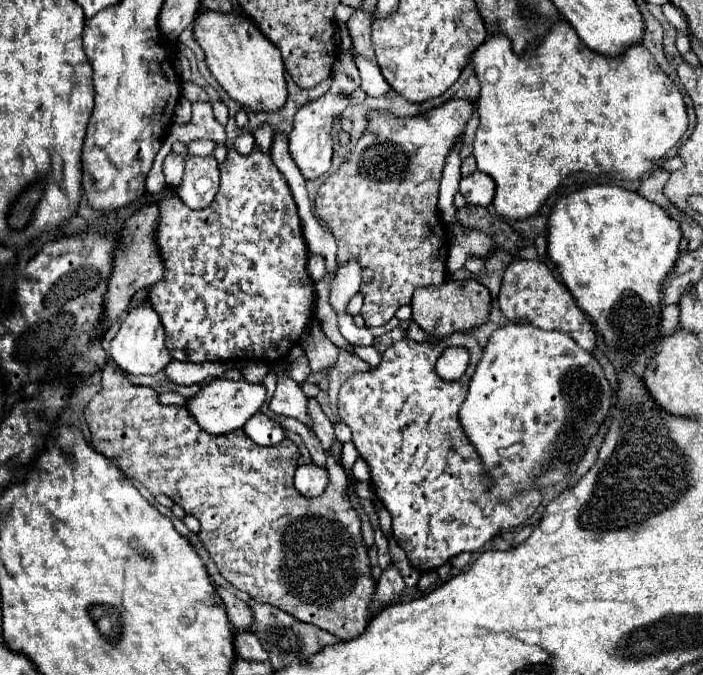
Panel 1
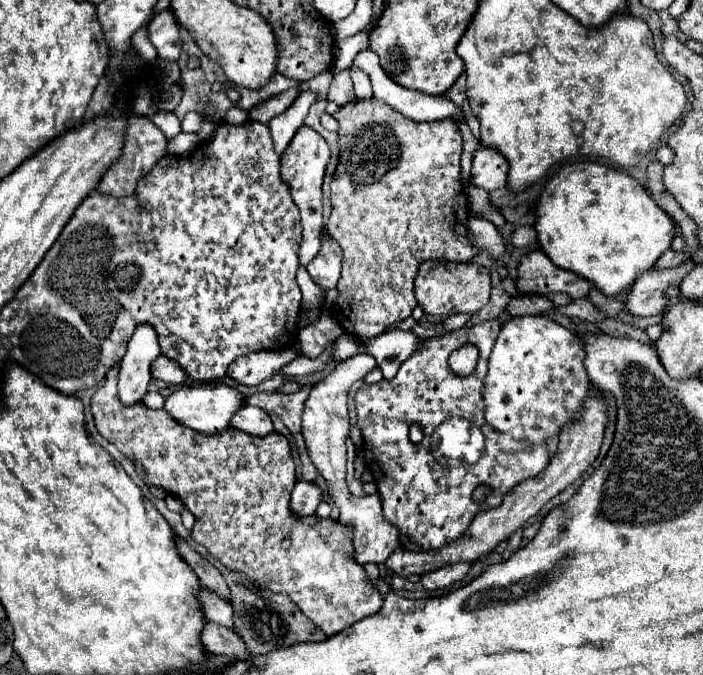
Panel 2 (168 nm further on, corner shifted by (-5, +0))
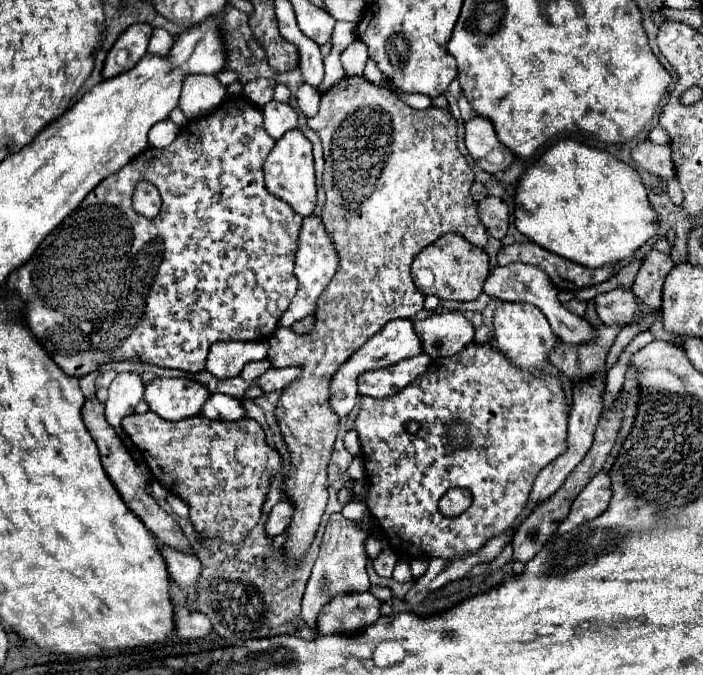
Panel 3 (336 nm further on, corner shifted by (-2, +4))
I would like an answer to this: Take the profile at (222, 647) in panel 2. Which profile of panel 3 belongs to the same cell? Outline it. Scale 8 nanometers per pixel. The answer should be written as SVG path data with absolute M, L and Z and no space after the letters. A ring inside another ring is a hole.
M186 607L174 609L174 635L184 639L204 639L208 633L212 633L212 625L206 615Z

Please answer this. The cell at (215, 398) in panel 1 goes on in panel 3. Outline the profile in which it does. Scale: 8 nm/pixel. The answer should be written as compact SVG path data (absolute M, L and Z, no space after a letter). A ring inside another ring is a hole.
M156 377L144 387L144 401L150 411L166 421L182 421L200 413L210 391L194 379Z

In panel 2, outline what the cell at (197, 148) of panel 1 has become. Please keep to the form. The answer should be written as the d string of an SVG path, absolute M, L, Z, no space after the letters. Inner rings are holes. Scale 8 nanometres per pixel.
M179 133L175 139L169 141L167 151L169 155L187 155L189 151L193 151L193 147L197 147L199 139L193 133Z

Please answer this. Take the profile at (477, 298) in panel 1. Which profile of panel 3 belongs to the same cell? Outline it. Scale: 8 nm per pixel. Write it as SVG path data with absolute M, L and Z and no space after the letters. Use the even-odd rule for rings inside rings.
M444 235L420 251L414 259L411 272L416 286L425 295L436 295L442 301L472 301L482 293L486 273L490 271L488 255L484 249L474 247L462 235Z

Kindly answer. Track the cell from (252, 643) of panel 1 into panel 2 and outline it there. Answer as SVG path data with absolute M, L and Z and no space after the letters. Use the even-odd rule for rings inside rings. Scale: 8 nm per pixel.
M201 585L201 591L199 591L199 593L201 593L201 595L199 595L199 601L201 601L201 607L203 607L203 611L205 611L205 617L207 617L209 621L219 623L219 625L231 629L233 633L237 633L235 627L233 627L233 607L231 607L227 601L219 599L215 593L211 593L211 591L209 591L207 587L203 587L203 585Z

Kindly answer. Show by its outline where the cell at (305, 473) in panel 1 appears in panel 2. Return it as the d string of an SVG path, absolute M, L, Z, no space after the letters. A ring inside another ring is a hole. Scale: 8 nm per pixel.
M299 479L293 489L293 495L291 495L291 509L303 517L313 515L315 509L319 507L319 503L323 501L323 495L325 495L325 491L317 483Z

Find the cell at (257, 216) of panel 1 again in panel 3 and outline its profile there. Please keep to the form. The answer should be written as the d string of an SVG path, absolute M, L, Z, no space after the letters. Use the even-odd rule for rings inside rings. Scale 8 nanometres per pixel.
M226 97L220 107L204 117L188 121L174 143L164 149L148 147L142 151L134 161L130 161L126 167L122 167L118 173L106 177L86 199L74 209L62 225L58 225L34 251L34 257L30 257L18 271L12 271L4 283L4 291L14 291L20 295L20 299L26 303L24 321L36 335L36 339L50 351L54 361L60 365L62 371L68 375L82 377L86 373L96 371L98 367L110 363L110 361L142 361L158 367L170 367L170 369L182 369L188 373L198 373L206 367L206 355L212 343L216 341L268 341L270 335L278 327L278 319L288 309L290 301L294 299L298 281L294 277L294 255L298 249L298 233L302 215L294 213L288 203L282 199L270 195L264 185L264 173L262 165L266 161L266 155L272 151L274 139L264 129L264 115L262 109L252 105L246 97ZM140 181L152 183L160 197L162 197L162 209L154 219L142 217L132 209L132 193Z

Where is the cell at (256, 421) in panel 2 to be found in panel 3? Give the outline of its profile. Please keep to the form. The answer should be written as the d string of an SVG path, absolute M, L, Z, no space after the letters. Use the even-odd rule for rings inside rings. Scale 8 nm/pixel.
M214 393L202 407L202 415L206 419L218 419L218 421L238 421L246 417L246 411L242 407L242 401L230 395Z

